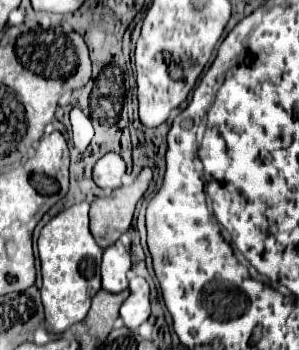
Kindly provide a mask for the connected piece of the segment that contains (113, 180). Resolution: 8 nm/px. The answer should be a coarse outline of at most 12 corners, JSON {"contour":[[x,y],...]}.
{"contour":[[115,152],[93,166],[95,184],[109,192],[121,186],[125,162]]}

